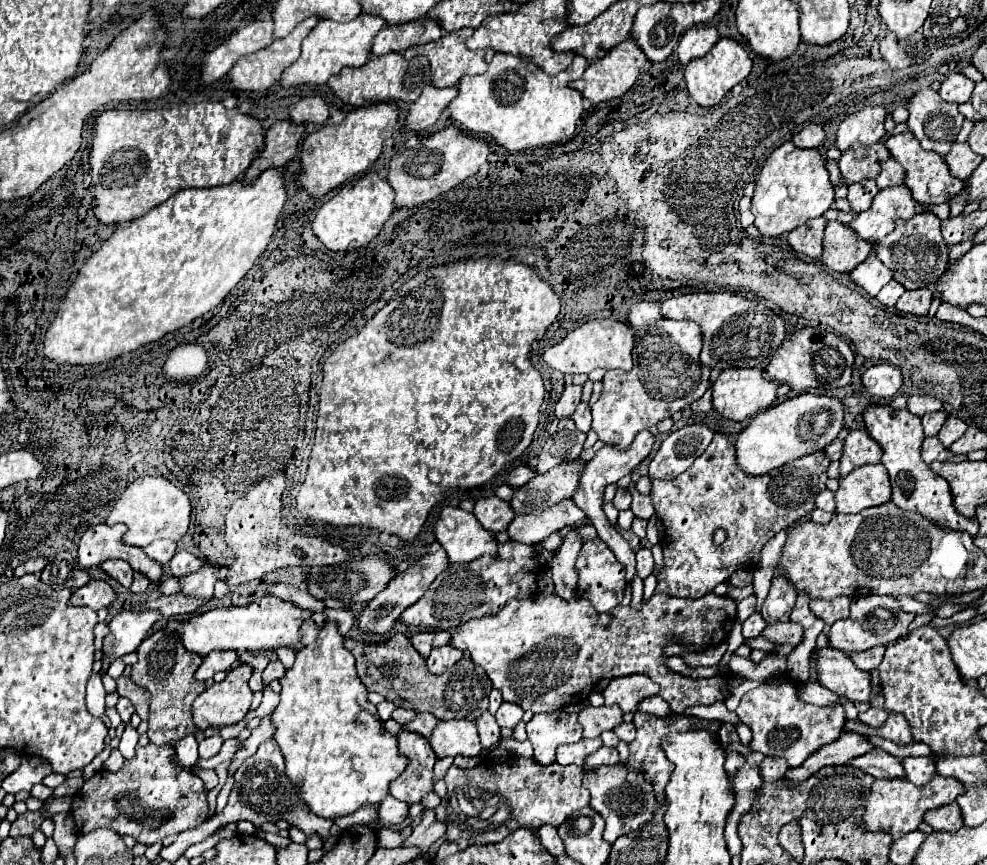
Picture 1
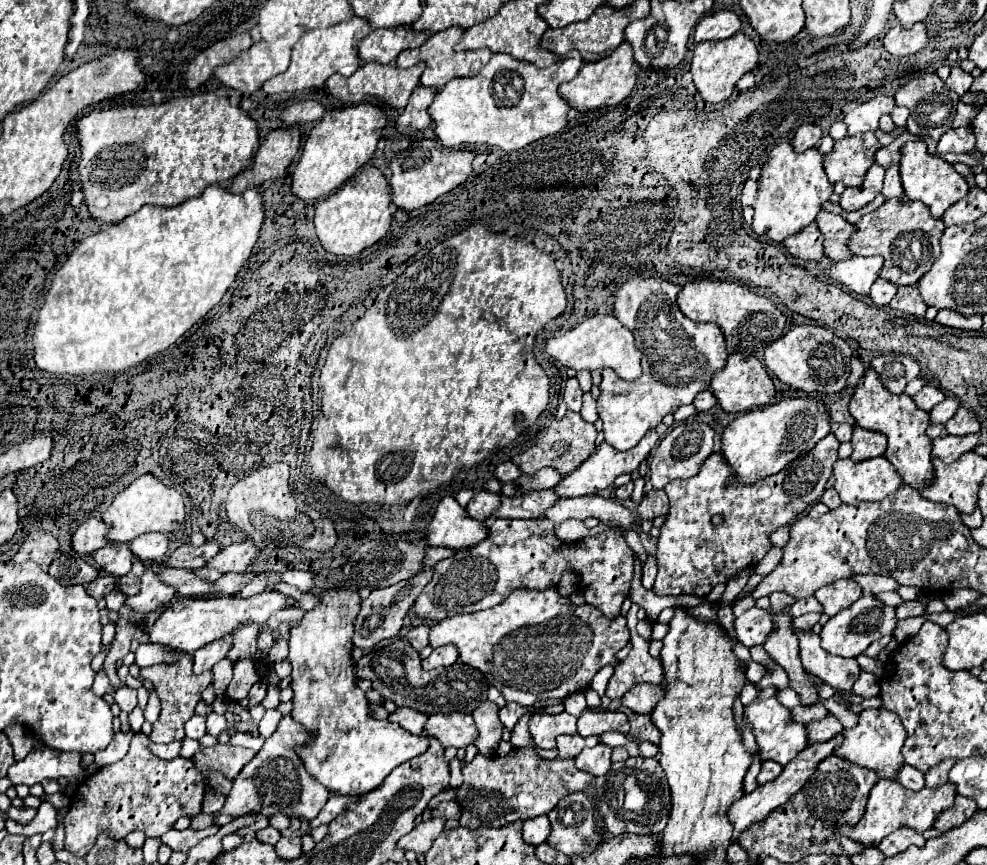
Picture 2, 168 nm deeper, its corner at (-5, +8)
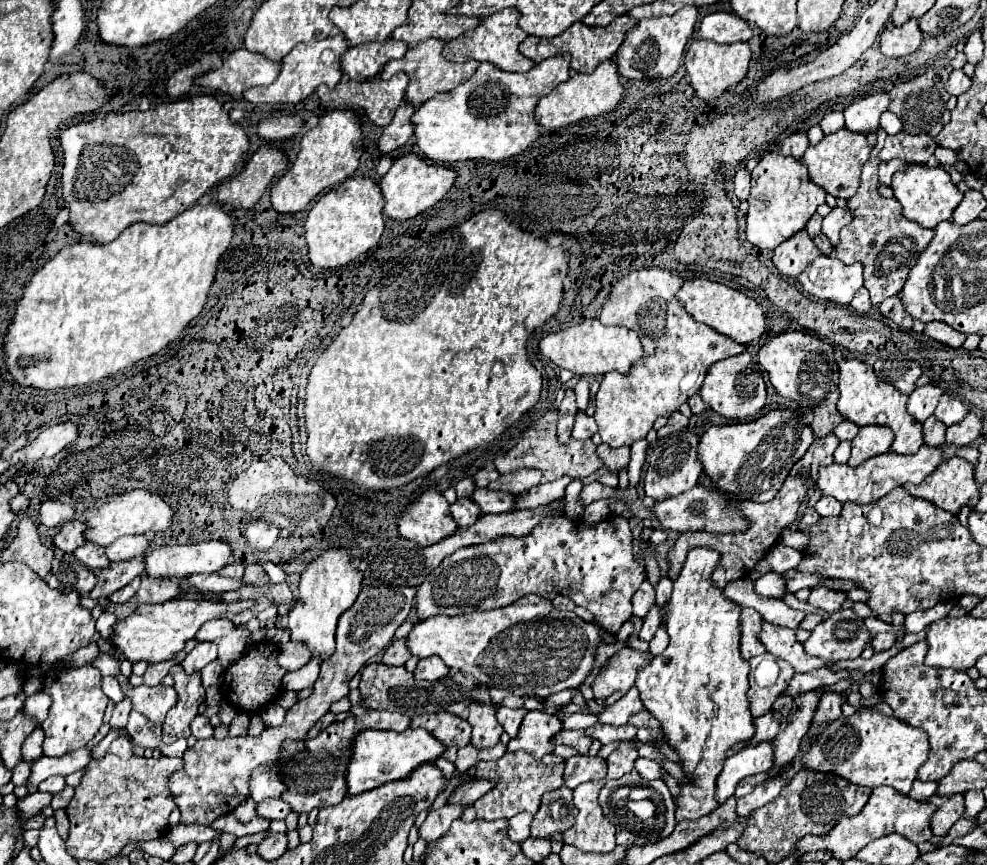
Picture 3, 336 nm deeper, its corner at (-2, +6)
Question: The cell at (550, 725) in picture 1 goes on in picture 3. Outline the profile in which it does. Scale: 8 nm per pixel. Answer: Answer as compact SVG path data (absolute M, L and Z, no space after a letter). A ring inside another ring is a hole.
M531 710L529 714L525 714L523 724L521 724L521 732L517 738L511 738L507 744L509 752L517 752L517 750L525 750L529 754L533 754L535 758L543 758L545 754L553 752L553 744L551 738L561 730L561 720L557 716L539 712L539 710Z

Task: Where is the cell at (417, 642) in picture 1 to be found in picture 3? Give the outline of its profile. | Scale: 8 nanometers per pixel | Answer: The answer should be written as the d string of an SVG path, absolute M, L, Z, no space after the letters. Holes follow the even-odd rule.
M395 640L383 654L383 664L387 666L403 666L409 660L409 650L405 646L405 640Z

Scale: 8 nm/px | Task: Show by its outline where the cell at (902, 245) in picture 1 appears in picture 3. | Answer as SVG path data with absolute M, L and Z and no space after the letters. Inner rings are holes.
M879 128L877 143L872 148L870 158L863 166L861 186L853 198L847 200L847 206L853 214L851 224L841 230L841 242L835 248L835 256L843 264L861 262L865 268L865 288L871 296L871 306L881 304L885 298L895 296L907 280L909 270L915 266L919 254L927 248L933 238L933 230L919 226L913 220L907 220L899 210L901 204L897 200L889 200L879 196L879 182L877 182L878 154L884 146L887 134Z

